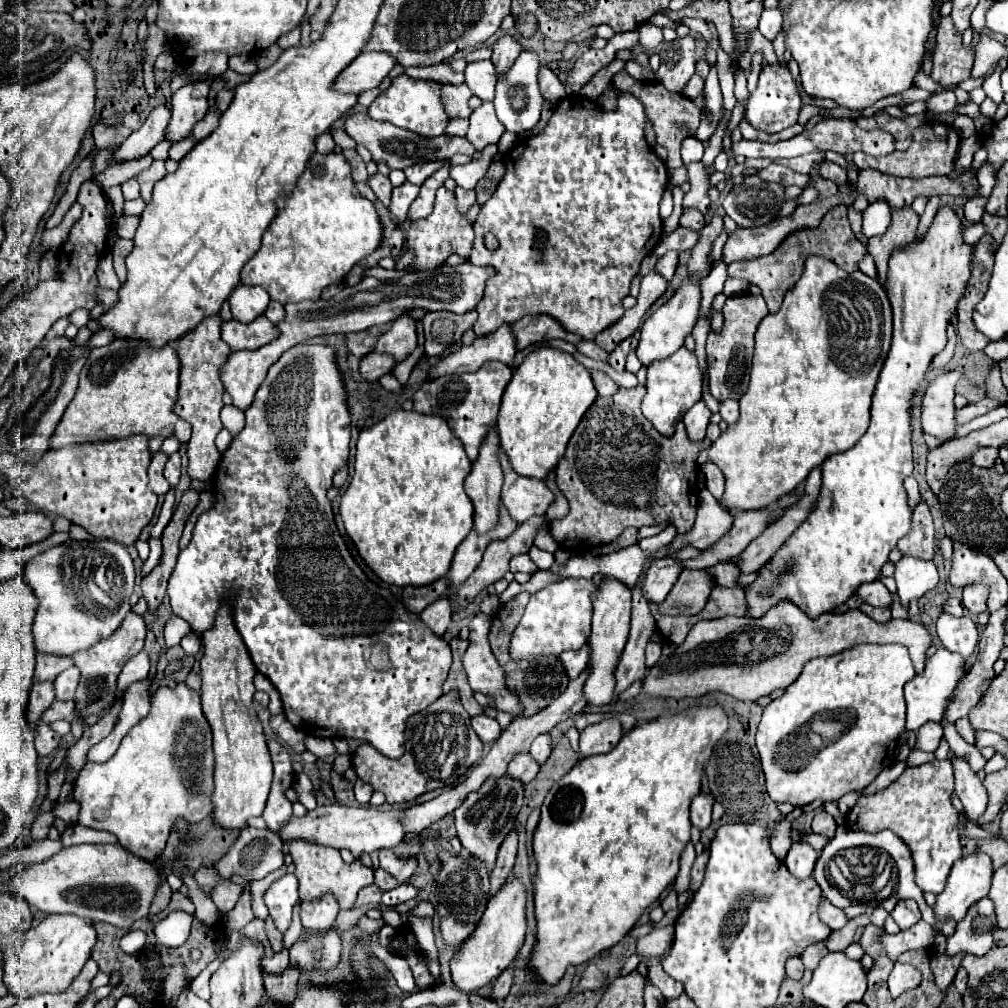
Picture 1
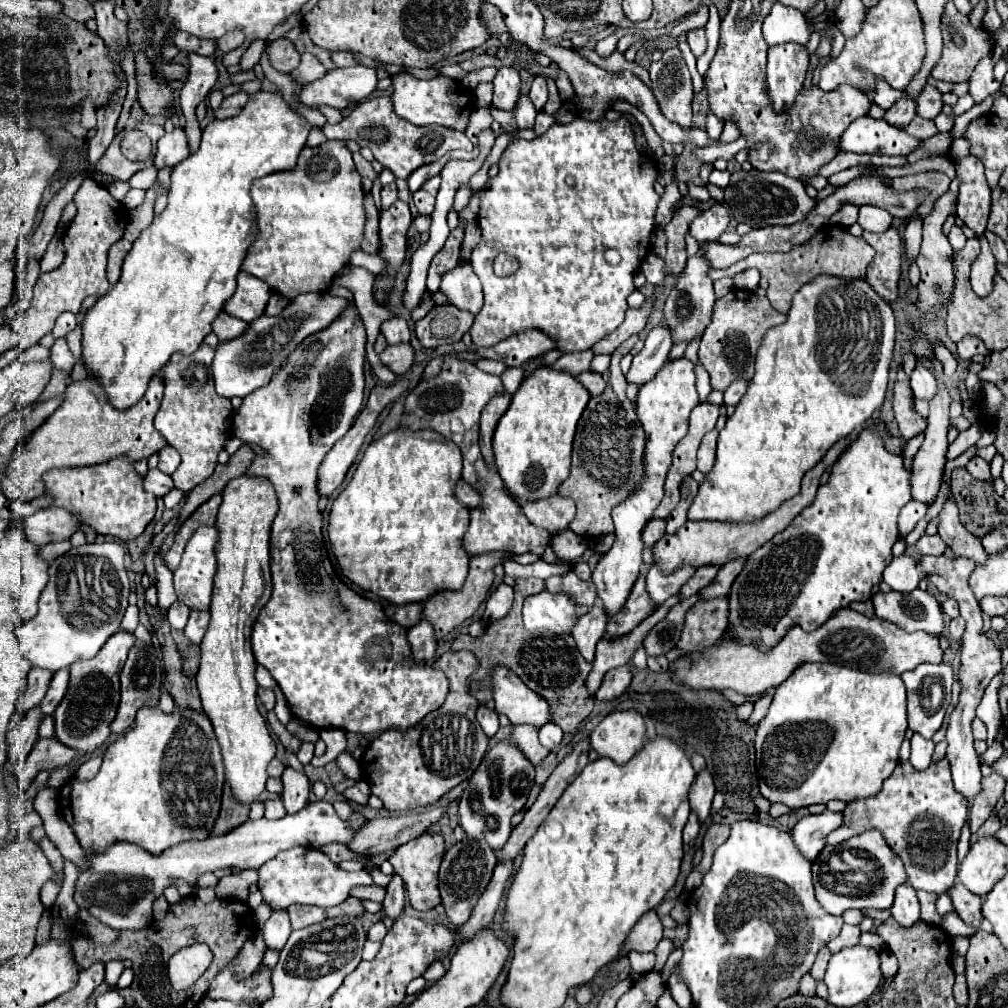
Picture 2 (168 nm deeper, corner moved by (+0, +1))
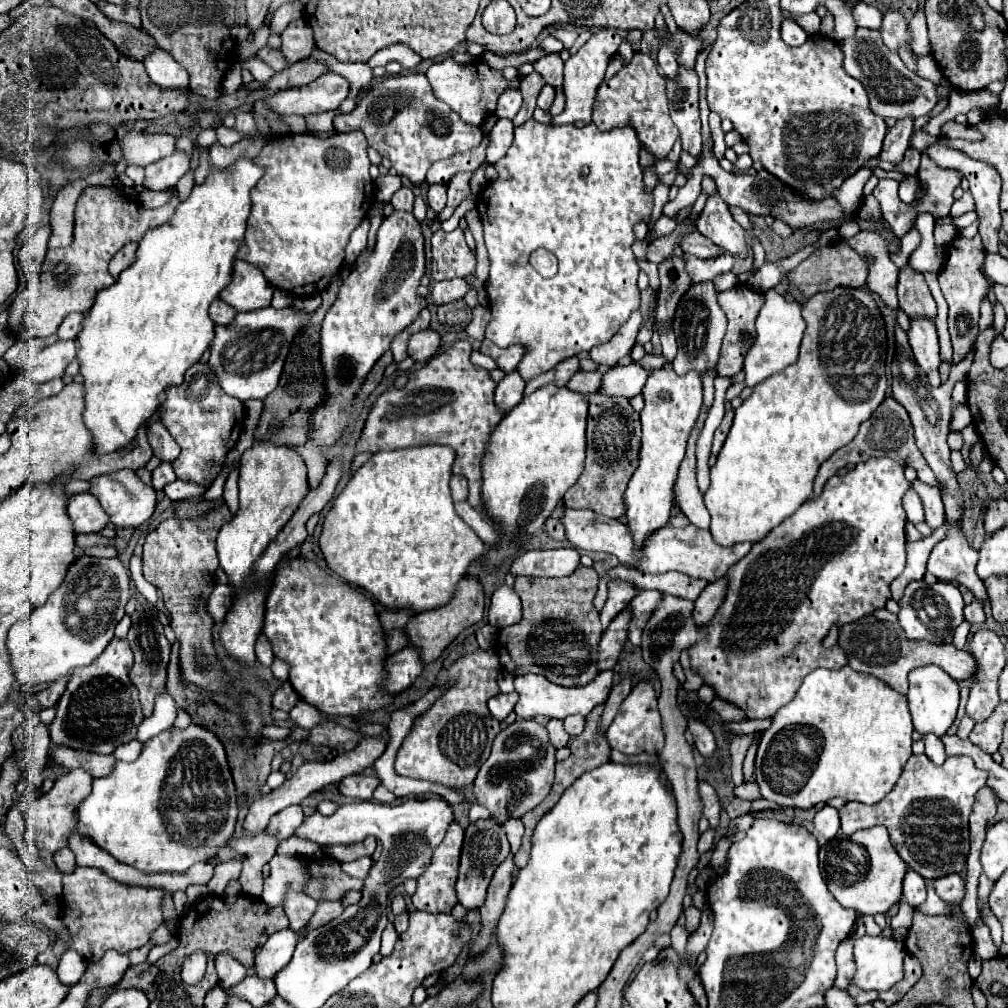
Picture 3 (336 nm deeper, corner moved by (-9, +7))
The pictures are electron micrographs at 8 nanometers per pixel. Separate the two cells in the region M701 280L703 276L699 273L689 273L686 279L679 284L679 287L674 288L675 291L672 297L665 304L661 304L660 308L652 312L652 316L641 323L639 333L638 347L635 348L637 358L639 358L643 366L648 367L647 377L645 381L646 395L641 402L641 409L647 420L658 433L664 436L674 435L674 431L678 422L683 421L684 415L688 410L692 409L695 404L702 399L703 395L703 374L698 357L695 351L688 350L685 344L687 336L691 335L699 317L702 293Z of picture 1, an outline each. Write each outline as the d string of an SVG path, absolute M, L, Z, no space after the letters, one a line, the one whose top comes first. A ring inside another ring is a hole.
M689 273L686 279L674 288L672 297L660 308L652 312L652 316L641 323L638 347L635 348L637 358L643 366L648 367L655 360L663 360L674 354L685 344L687 336L691 335L699 317L702 293L701 280L703 276L699 273Z
M682 346L668 358L651 362L647 369L644 386L647 392L641 402L642 412L658 433L671 437L686 412L702 399L704 373L695 351L688 350L686 346Z

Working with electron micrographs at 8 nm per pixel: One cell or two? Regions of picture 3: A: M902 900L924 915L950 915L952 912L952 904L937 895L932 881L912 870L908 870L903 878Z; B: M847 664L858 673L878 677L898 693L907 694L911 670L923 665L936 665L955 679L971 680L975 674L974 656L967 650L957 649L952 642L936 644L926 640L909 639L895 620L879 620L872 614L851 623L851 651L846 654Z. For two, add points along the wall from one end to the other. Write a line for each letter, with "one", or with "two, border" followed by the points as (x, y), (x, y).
A: two, border (926, 880), (925, 890), (927, 896), (918, 908)
B: one

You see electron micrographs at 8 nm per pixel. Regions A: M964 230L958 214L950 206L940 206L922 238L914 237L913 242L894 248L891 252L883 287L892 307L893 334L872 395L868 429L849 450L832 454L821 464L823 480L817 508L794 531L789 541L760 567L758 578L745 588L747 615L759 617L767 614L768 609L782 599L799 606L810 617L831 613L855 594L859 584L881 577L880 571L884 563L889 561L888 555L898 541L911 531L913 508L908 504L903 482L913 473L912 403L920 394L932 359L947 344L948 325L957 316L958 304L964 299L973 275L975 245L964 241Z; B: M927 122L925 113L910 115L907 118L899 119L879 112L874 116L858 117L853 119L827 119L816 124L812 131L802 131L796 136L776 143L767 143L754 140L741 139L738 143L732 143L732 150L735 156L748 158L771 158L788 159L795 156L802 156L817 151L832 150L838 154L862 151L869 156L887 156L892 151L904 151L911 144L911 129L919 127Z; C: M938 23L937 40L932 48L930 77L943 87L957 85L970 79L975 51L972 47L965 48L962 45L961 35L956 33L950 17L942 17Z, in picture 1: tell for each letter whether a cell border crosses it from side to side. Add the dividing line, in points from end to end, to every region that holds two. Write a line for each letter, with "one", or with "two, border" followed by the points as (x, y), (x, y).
A: one
B: two, border (857, 122), (861, 129), (871, 130), (877, 128), (887, 131), (893, 138), (895, 150)
C: one

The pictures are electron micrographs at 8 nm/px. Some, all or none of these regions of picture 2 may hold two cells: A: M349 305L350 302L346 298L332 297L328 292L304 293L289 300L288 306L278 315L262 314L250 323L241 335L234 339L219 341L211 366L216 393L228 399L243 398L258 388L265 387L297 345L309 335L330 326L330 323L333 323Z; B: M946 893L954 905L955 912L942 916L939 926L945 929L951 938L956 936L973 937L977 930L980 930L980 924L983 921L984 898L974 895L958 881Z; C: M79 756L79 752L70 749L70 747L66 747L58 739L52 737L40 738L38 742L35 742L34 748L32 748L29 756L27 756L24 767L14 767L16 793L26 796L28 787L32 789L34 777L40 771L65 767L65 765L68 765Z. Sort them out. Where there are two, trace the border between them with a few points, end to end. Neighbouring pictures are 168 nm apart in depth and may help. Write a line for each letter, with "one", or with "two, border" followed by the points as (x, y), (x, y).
A: one
B: two, border (954, 912), (965, 922), (976, 930)
C: one

